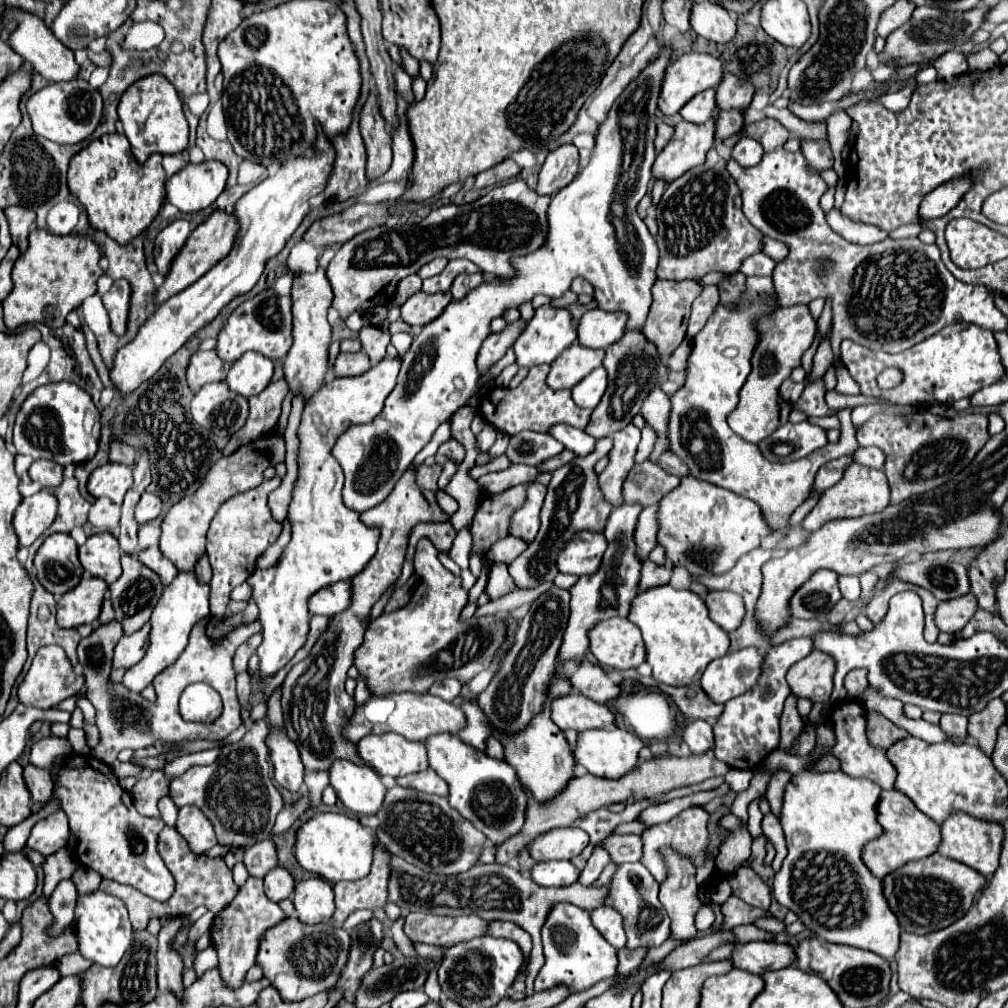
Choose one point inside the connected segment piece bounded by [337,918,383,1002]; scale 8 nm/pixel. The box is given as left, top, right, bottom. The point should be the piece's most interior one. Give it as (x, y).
(366, 937)

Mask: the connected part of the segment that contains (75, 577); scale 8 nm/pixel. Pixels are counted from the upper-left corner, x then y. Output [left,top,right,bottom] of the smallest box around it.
[35,534,83,596]

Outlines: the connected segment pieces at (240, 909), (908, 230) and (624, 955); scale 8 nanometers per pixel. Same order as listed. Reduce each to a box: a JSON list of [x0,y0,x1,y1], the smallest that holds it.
[[211,876,287,988],[891,224,923,238],[617,948,647,974]]

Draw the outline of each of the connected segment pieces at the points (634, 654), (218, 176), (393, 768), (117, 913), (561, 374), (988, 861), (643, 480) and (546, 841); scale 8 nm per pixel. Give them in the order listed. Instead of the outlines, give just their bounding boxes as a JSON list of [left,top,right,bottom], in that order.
[[589,618,645,670],[165,160,227,212],[357,732,427,778],[73,890,133,966],[547,342,605,390],[937,812,1003,876],[623,462,679,506],[529,828,589,862]]

